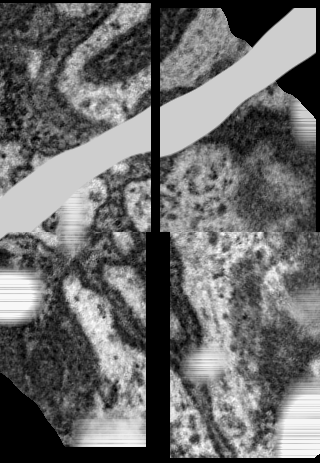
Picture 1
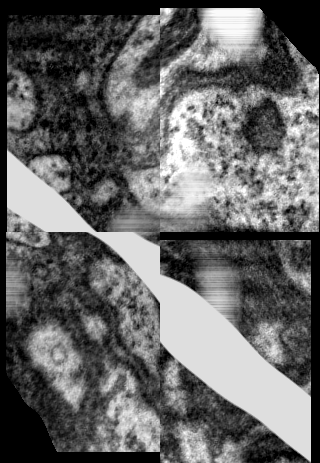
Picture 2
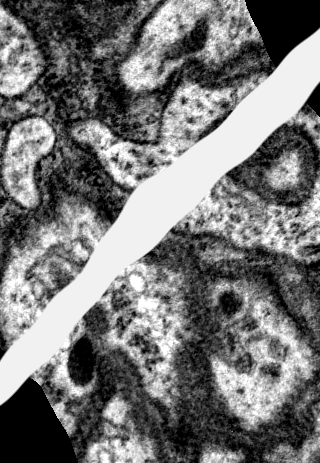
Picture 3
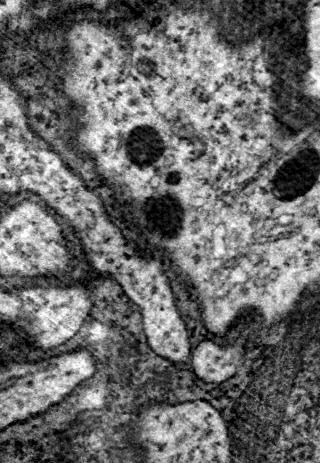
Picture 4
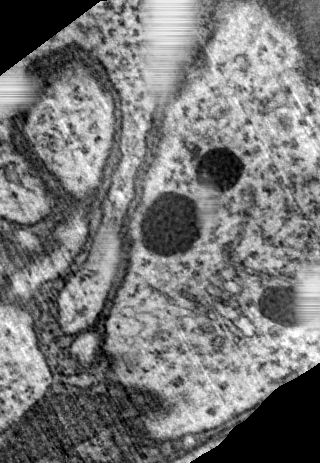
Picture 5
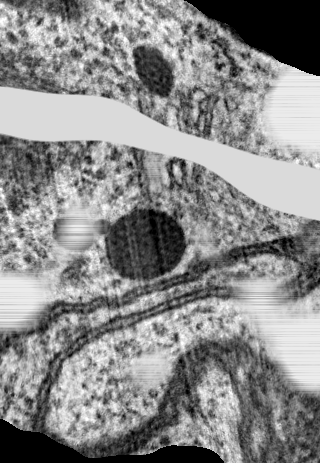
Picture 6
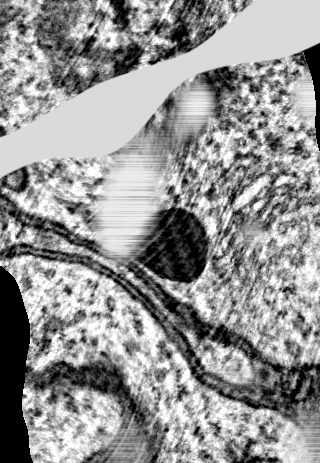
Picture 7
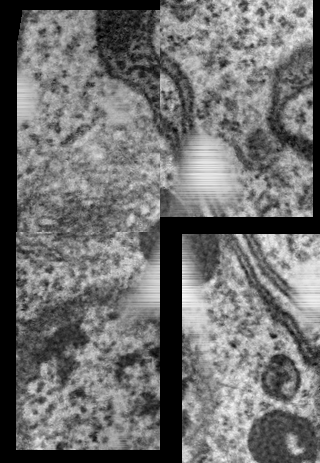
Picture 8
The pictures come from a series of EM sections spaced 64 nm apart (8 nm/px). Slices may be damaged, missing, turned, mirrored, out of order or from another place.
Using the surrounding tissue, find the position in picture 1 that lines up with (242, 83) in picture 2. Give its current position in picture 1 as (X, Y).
(242, 117)

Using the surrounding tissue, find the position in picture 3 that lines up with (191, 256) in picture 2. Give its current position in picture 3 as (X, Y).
(188, 284)

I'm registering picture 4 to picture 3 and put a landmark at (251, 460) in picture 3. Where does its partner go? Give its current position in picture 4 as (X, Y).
(210, 6)

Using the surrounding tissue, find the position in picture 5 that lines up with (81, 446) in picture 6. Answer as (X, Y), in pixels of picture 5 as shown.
(38, 63)

